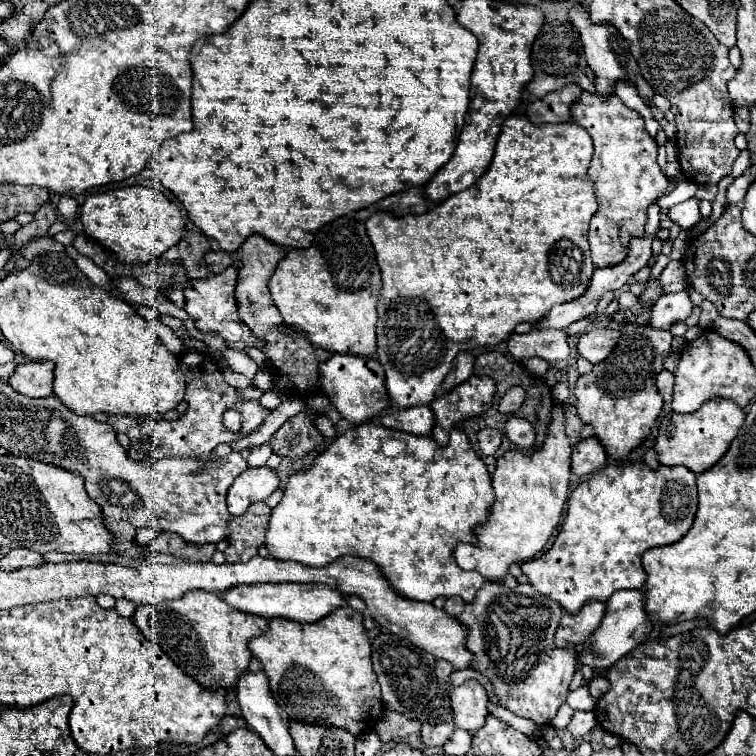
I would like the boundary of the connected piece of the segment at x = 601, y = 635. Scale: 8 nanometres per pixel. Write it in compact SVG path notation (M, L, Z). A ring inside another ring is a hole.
M619 590L607 600L607 610L605 610L605 616L599 628L583 644L583 652L577 654L579 664L589 666L591 670L607 670L619 658L629 654L635 646L645 642L649 632L651 632L651 622L647 620L647 614L643 608L643 592L641 590Z

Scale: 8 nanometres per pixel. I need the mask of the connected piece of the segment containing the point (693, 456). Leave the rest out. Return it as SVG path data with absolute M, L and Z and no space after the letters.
M709 400L697 412L675 414L669 412L659 420L659 432L655 440L655 452L663 466L685 466L695 474L711 468L729 448L737 430L743 426L745 412L733 404L733 400Z

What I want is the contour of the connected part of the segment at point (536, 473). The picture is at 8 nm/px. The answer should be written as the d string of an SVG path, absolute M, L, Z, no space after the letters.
M553 402L553 416L549 420L549 432L539 450L533 454L525 454L519 450L509 450L501 458L497 458L497 468L491 476L493 480L493 490L495 490L495 504L489 516L489 522L485 522L479 530L479 544L481 546L471 546L471 544L457 544L455 548L455 562L463 570L475 570L487 580L501 580L507 576L507 568L511 562L523 562L527 558L533 558L537 552L541 552L551 538L553 530L561 522L561 514L567 502L567 492L569 492L569 456L571 456L571 442L565 434L565 412L561 402Z

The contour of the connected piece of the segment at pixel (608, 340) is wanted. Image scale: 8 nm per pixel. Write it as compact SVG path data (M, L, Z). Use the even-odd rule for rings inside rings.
M595 328L591 332L585 332L579 336L577 352L587 358L591 364L599 364L609 356L609 352L615 348L617 340L621 338L619 330L611 328Z

